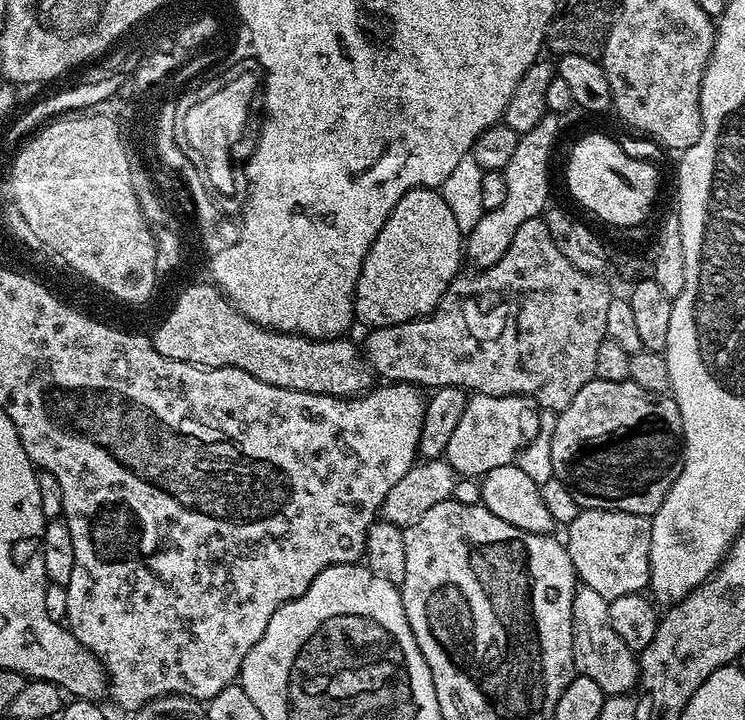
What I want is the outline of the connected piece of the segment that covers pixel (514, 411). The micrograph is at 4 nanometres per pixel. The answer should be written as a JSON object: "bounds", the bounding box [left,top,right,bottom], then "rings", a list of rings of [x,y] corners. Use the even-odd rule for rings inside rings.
{"bounds":[444,394,540,478],"rings":[[[472,394],[446,446],[444,456],[460,478],[483,478],[497,466],[517,459],[520,447],[540,434],[540,408],[527,396],[482,396]]]}

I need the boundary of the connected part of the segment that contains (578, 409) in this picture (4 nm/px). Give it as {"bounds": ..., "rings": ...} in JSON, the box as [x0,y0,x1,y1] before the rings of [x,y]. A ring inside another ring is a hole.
{"bounds":[546,379,684,518],"rings":[[[594,379],[586,382],[586,386],[582,386],[582,390],[578,390],[578,394],[574,394],[574,402],[570,402],[570,406],[559,409],[556,425],[554,426],[554,434],[546,442],[546,448],[548,448],[546,460],[547,463],[552,465],[553,477],[562,481],[570,490],[570,494],[574,494],[574,502],[578,502],[581,509],[601,508],[602,510],[614,510],[615,512],[638,514],[639,516],[651,518],[658,510],[658,506],[662,506],[670,486],[674,486],[674,482],[684,465],[682,414],[671,395],[659,396],[658,394],[650,394],[650,390],[642,390],[642,386],[638,386],[629,379],[622,382],[606,382],[605,380]]]}

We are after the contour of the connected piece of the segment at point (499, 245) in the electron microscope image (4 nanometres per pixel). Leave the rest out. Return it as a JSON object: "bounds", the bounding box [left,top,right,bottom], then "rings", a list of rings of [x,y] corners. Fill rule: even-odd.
{"bounds":[466,114,561,269],"rings":[[[546,114],[534,130],[523,133],[519,137],[514,154],[504,168],[506,178],[506,202],[498,206],[498,210],[485,212],[483,218],[474,226],[474,230],[466,236],[466,260],[477,269],[489,268],[510,250],[510,242],[514,242],[514,234],[522,222],[530,222],[530,218],[540,216],[549,207],[548,201],[548,163],[552,160],[552,147],[556,144],[556,135],[560,132],[561,117]]]}

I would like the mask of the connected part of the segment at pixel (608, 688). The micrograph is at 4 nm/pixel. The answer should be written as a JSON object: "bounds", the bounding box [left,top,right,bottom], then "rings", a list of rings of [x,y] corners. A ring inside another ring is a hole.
{"bounds":[572,586,638,696],"rings":[[[580,586],[574,594],[572,607],[572,633],[574,634],[574,662],[576,671],[581,676],[591,678],[602,686],[608,696],[622,696],[631,693],[636,687],[638,679],[638,656],[631,652],[614,634],[614,626],[610,626],[608,601],[602,594]]]}

